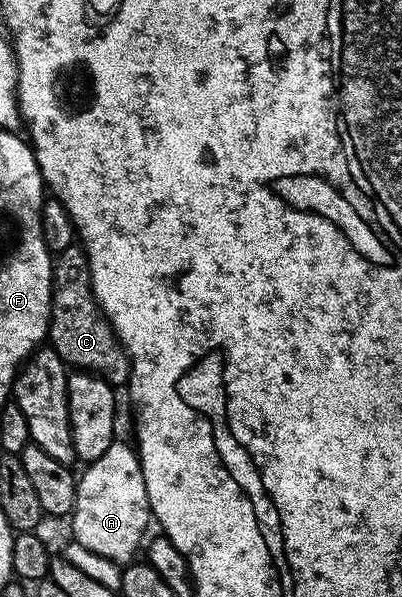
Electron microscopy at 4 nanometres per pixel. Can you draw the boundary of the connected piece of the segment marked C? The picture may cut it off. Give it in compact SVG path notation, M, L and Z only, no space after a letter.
M81 244L69 245L64 247L64 251L57 253L52 291L54 294L50 304L49 348L55 349L71 370L97 373L109 385L125 386L130 379L130 357L114 334L110 321L94 300L90 265L86 261L86 250Z

